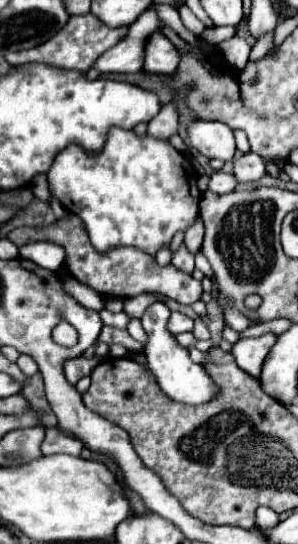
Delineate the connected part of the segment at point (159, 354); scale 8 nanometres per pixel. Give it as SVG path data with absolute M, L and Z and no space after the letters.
M156 301L144 311L144 315L140 319L142 327L148 335L148 343L144 347L148 367L152 367L152 373L156 375L156 379L160 383L160 389L170 399L180 401L180 403L188 403L188 405L206 403L216 393L216 385L212 383L208 373L188 357L188 351L184 347L180 347L178 341L174 339L174 335L168 331L168 317L170 317L170 309L164 303Z

